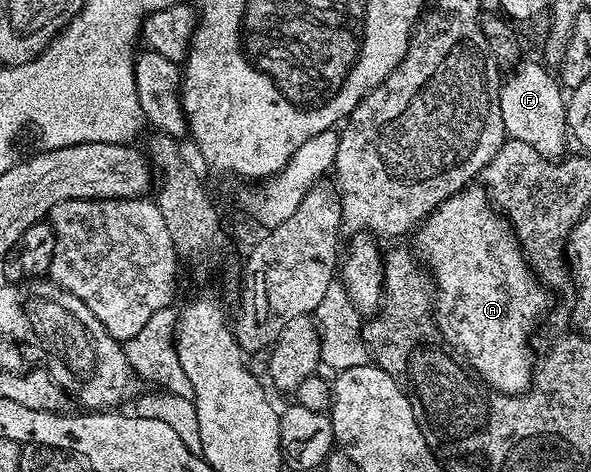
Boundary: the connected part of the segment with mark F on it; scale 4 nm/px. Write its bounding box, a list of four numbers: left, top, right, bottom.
[499,60,567,159]

